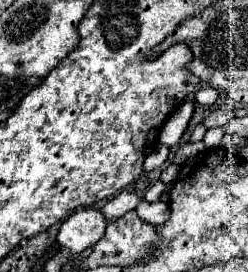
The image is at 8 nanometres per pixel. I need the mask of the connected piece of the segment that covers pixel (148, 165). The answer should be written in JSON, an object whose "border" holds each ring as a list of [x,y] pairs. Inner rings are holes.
{"border":[[[159,144],[147,158],[145,158],[145,170],[149,172],[149,170],[155,170],[155,168],[159,168],[167,158],[169,158],[169,146],[163,146],[163,144]]]}

